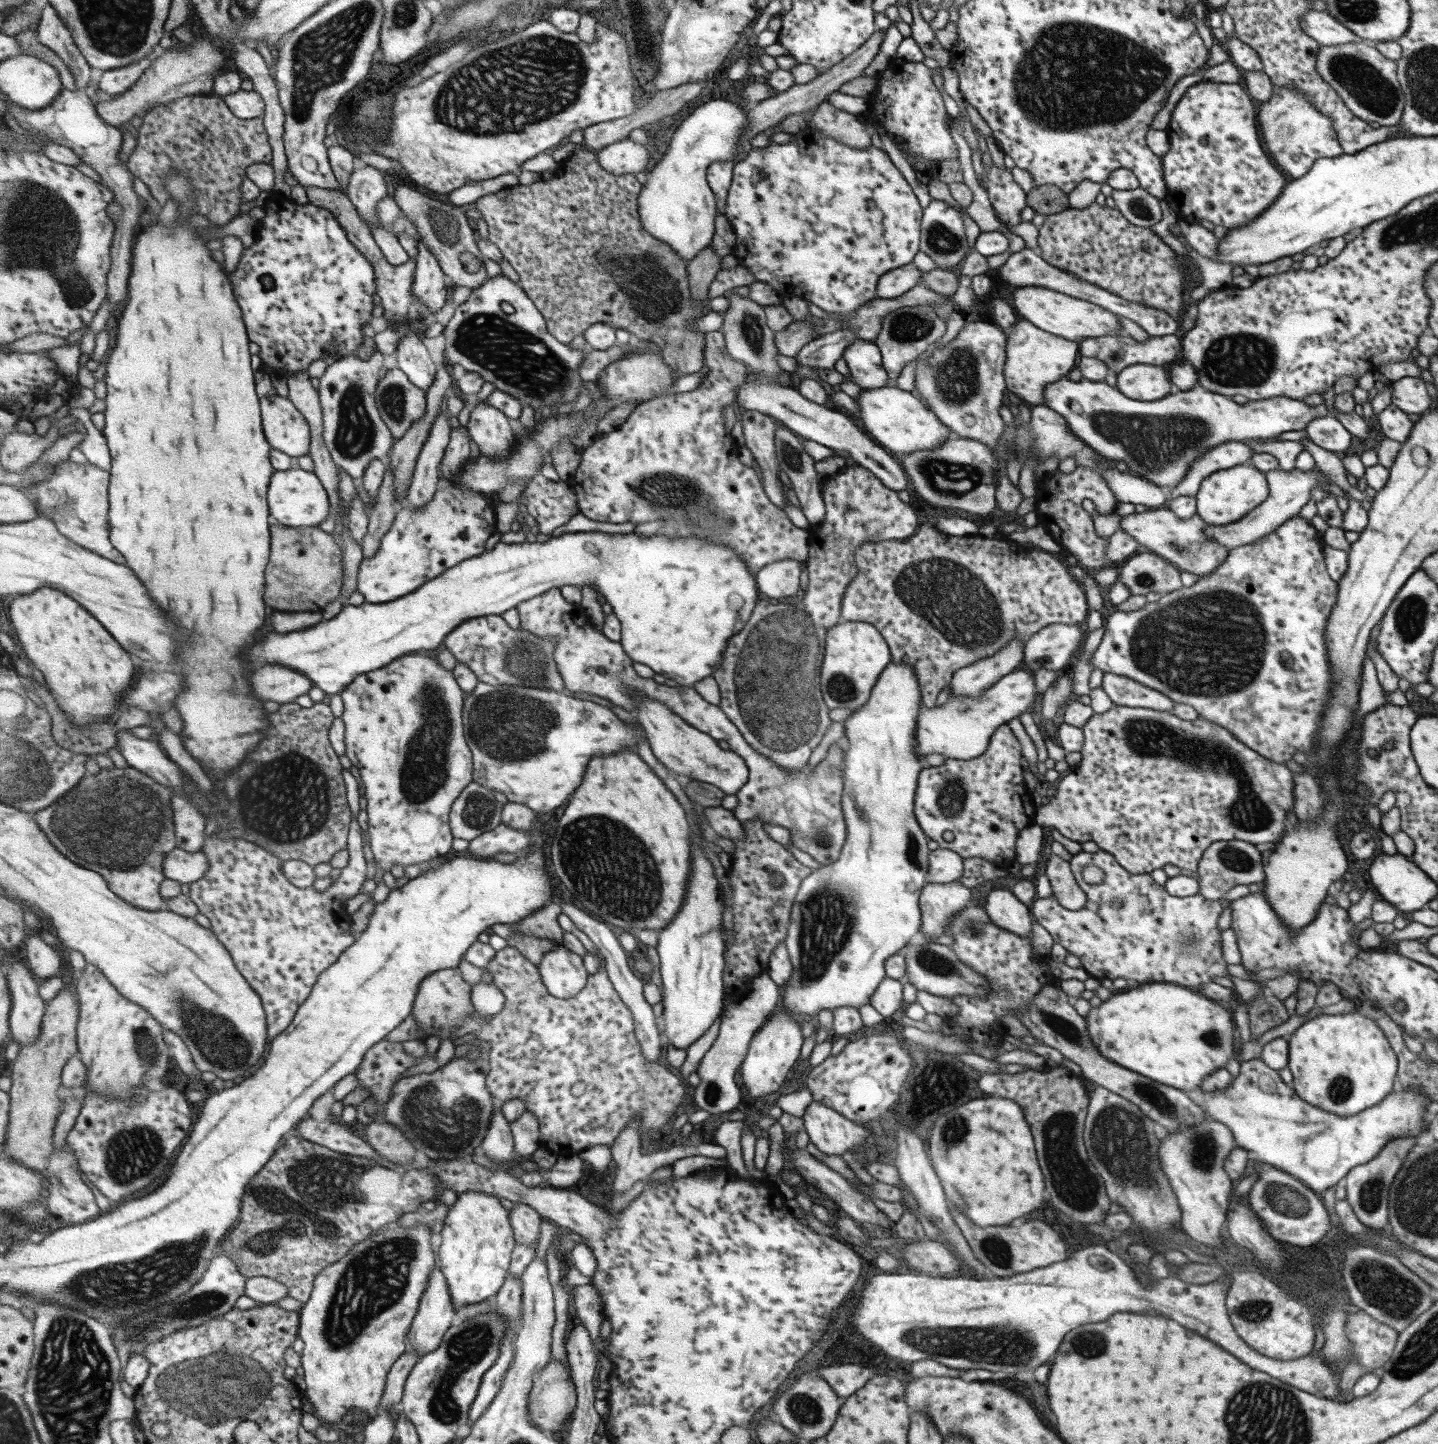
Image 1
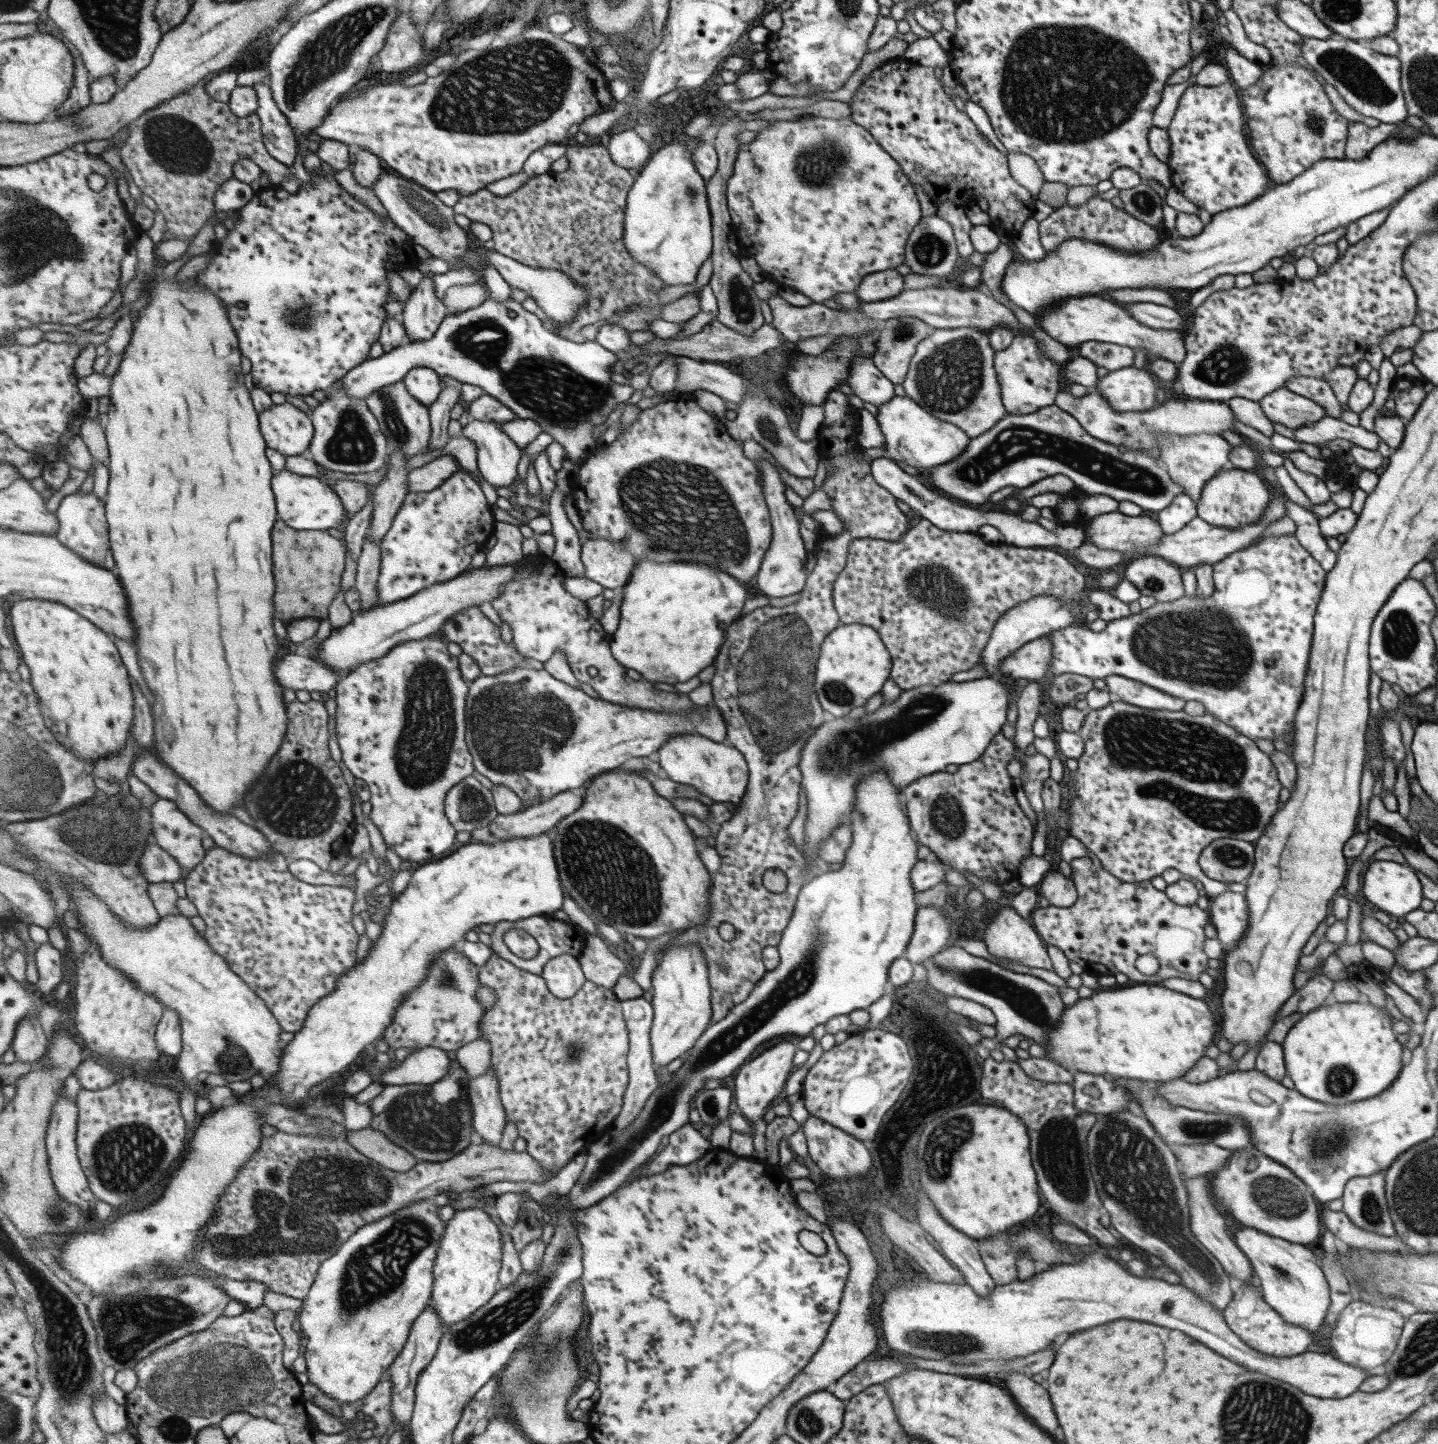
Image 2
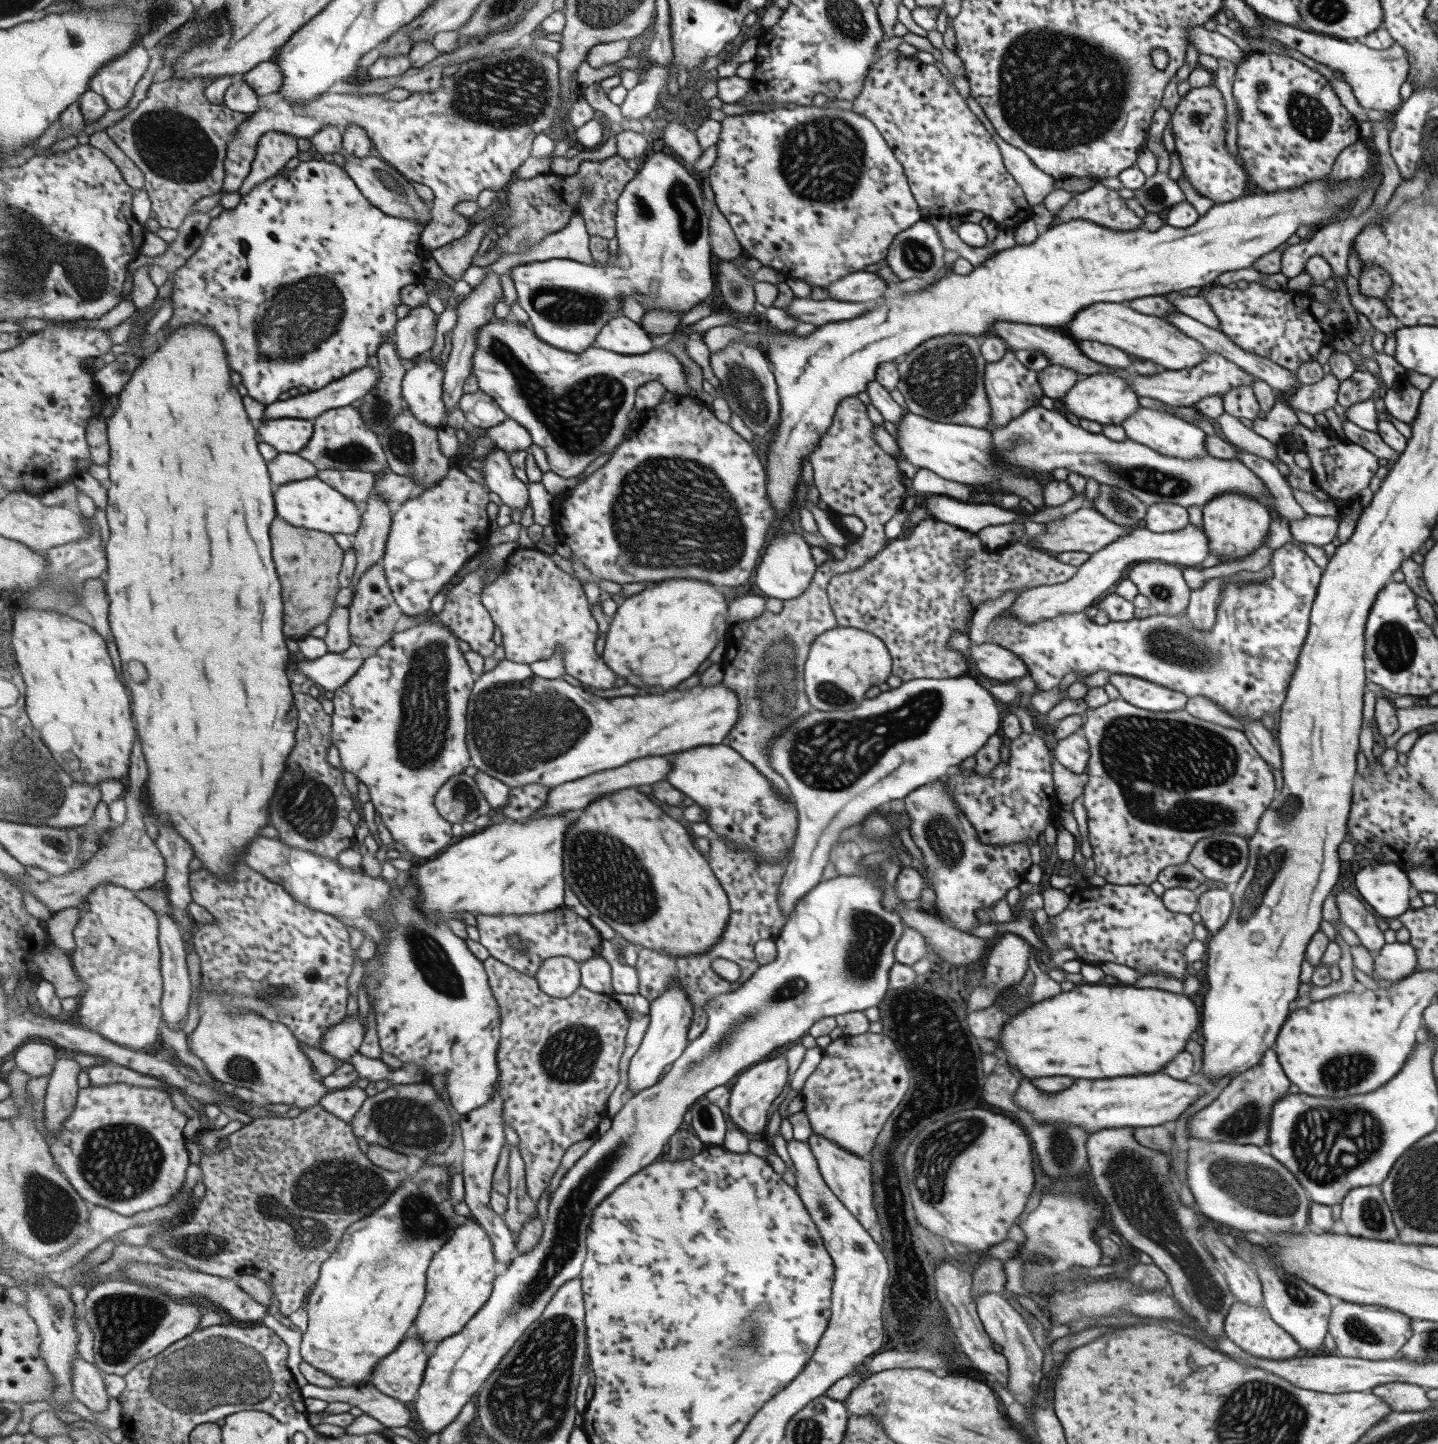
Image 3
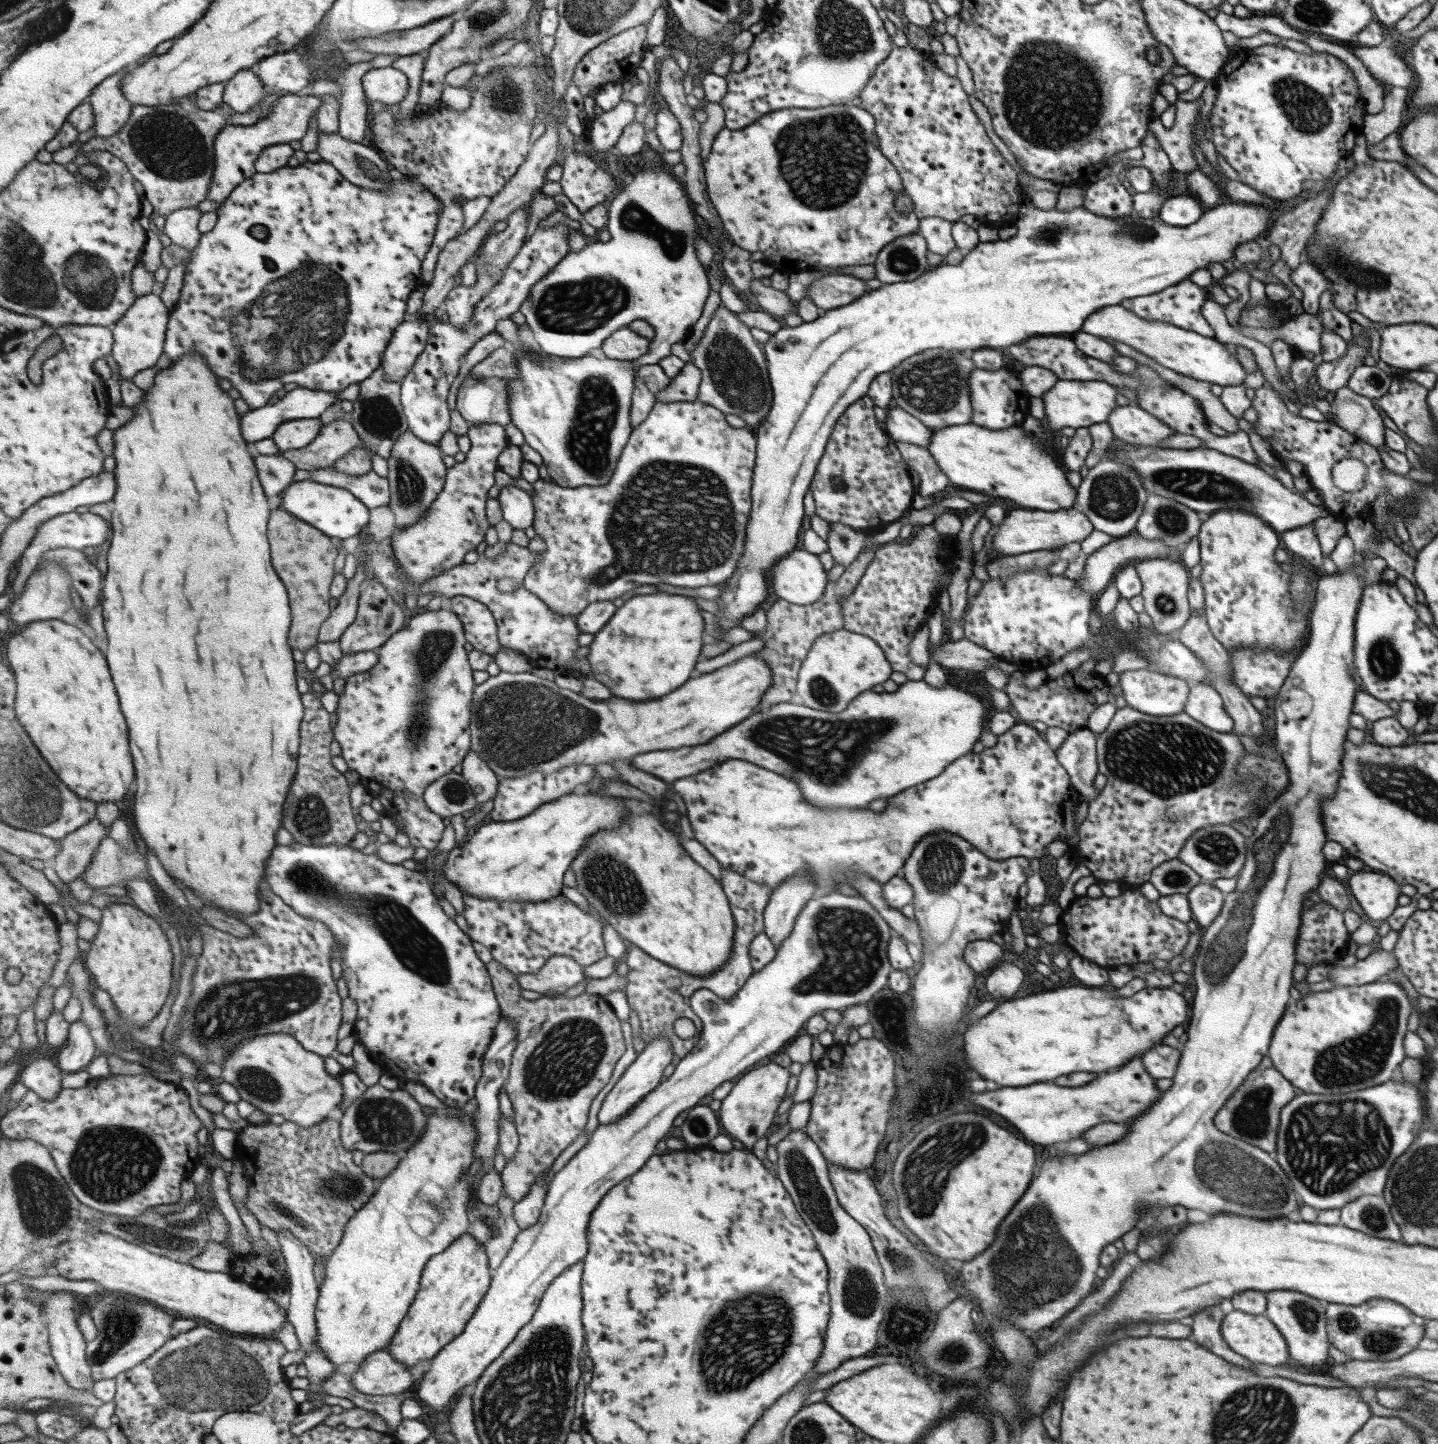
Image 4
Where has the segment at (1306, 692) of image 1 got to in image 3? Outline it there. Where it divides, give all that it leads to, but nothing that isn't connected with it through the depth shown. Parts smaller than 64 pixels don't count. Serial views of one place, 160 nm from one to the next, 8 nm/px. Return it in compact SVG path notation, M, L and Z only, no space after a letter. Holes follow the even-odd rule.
M1287 542L1280 548L1273 549L1271 554L1271 578L1265 578L1263 582L1247 582L1247 584L1225 584L1223 586L1223 594L1221 594L1220 601L1216 604L1215 618L1211 628L1205 632L1194 629L1192 624L1188 621L1186 610L1176 617L1165 616L1162 614L1151 613L1145 618L1136 618L1126 621L1107 621L1102 625L1095 624L1092 619L1085 616L1084 612L1075 612L1073 614L1060 614L1055 618L1048 618L1041 622L1034 622L1033 624L1022 624L1020 620L1016 620L1012 616L1010 610L1004 609L1002 613L993 617L986 629L987 641L989 643L997 644L999 648L1012 652L1017 656L1023 664L1027 667L1027 673L1033 679L1035 690L1051 690L1053 686L1058 685L1059 681L1065 674L1069 672L1077 672L1081 677L1089 676L1097 670L1107 670L1110 674L1124 674L1135 678L1142 678L1156 685L1164 686L1169 690L1177 690L1185 696L1204 696L1212 700L1217 706L1220 706L1227 714L1236 717L1240 720L1259 720L1263 714L1273 714L1280 709L1281 703L1284 701L1284 695L1287 692L1288 682L1291 680L1291 675L1296 669L1297 658L1299 657L1300 649L1305 640L1308 629L1308 618L1310 615L1310 608L1315 599L1315 592L1321 577L1322 570L1315 565L1306 555L1303 550L1300 550L1295 542Z

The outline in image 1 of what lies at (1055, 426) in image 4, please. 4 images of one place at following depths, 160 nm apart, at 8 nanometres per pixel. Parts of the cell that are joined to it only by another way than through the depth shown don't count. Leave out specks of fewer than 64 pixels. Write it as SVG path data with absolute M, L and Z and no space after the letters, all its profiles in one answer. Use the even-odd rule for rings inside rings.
M1143 362L1120 370L1116 374L1115 388L1127 398L1149 402L1169 394L1171 381L1168 372L1161 365Z

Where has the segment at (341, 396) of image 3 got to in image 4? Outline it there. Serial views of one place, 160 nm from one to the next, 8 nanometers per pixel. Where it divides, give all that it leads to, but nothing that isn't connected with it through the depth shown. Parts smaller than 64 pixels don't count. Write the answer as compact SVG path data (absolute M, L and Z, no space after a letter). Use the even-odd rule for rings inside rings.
M296 387L288 389L287 393L282 399L278 399L271 406L264 406L261 408L250 409L249 414L243 416L243 434L247 442L256 443L259 440L271 438L277 427L284 422L299 419L317 418L321 414L325 414L331 406L339 403L339 396L341 394L336 392L329 392L324 390L311 390L307 387Z

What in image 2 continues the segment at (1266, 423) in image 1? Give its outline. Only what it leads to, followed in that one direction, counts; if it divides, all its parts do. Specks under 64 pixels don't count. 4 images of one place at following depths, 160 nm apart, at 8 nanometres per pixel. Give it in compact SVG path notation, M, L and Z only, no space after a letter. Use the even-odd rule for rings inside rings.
M1278 388L1258 400L1261 412L1270 422L1282 424L1285 428L1299 428L1323 418L1325 409L1311 399ZM1088 389L1088 393L1079 398L1073 397L1071 393L1065 391L1058 391L1054 398L1054 405L1075 418L1081 428L1091 435L1091 438L1113 446L1125 446L1130 450L1145 450L1157 462L1159 462L1159 453L1156 447L1156 432L1191 436L1192 434L1220 435L1227 430L1235 431L1233 424L1235 424L1236 416L1224 401L1187 397L1167 398L1147 410L1119 413L1110 407L1097 389Z

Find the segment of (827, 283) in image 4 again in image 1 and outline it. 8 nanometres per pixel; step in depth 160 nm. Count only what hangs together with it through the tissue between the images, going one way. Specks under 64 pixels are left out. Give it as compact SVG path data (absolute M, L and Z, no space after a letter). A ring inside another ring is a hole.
M913 263L893 268L877 279L875 298L892 299L911 290L920 279L921 272Z

